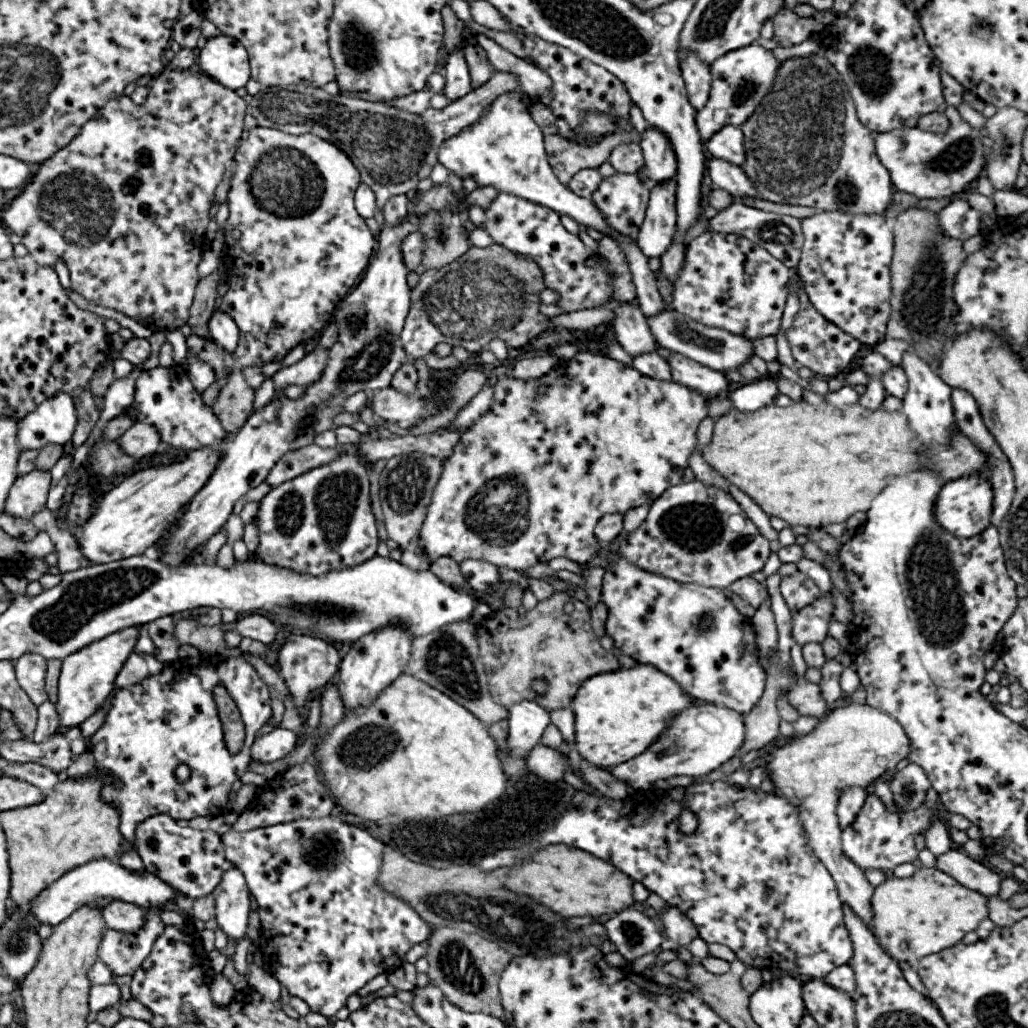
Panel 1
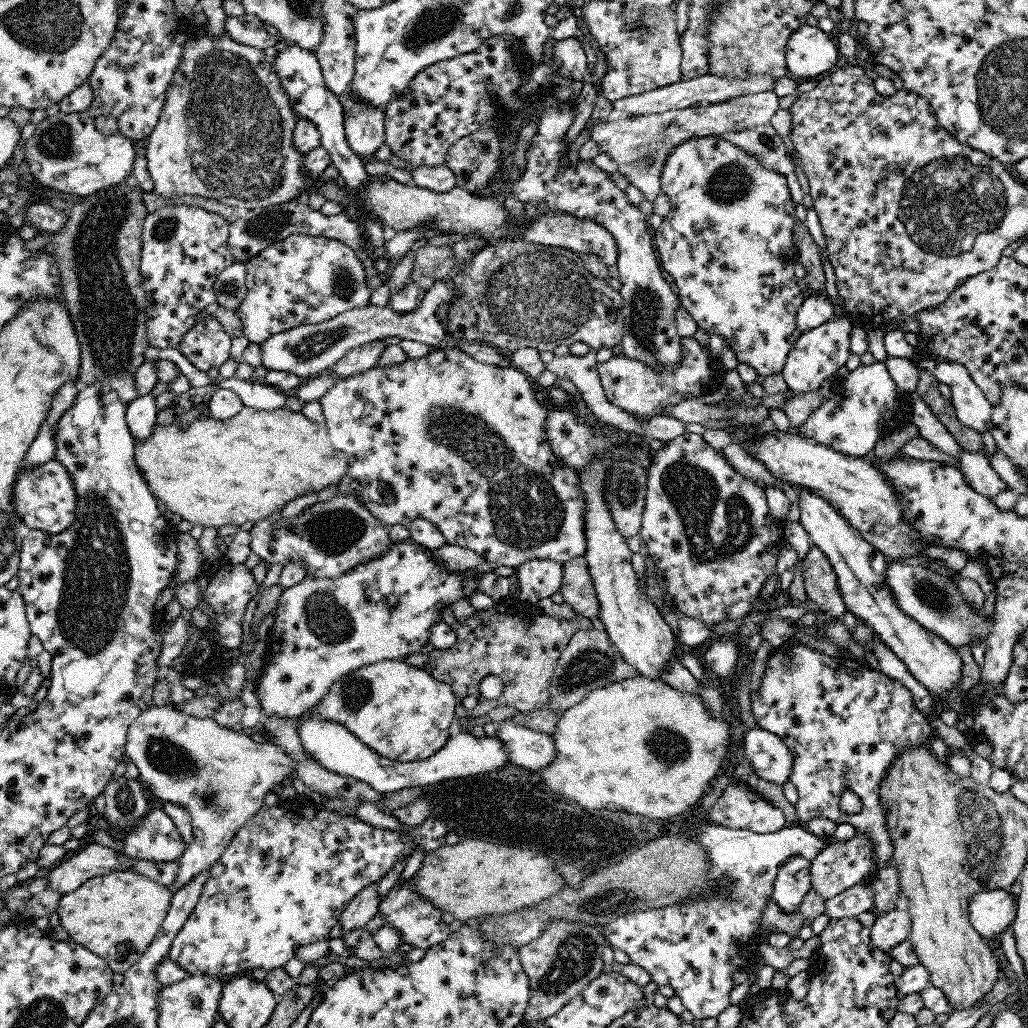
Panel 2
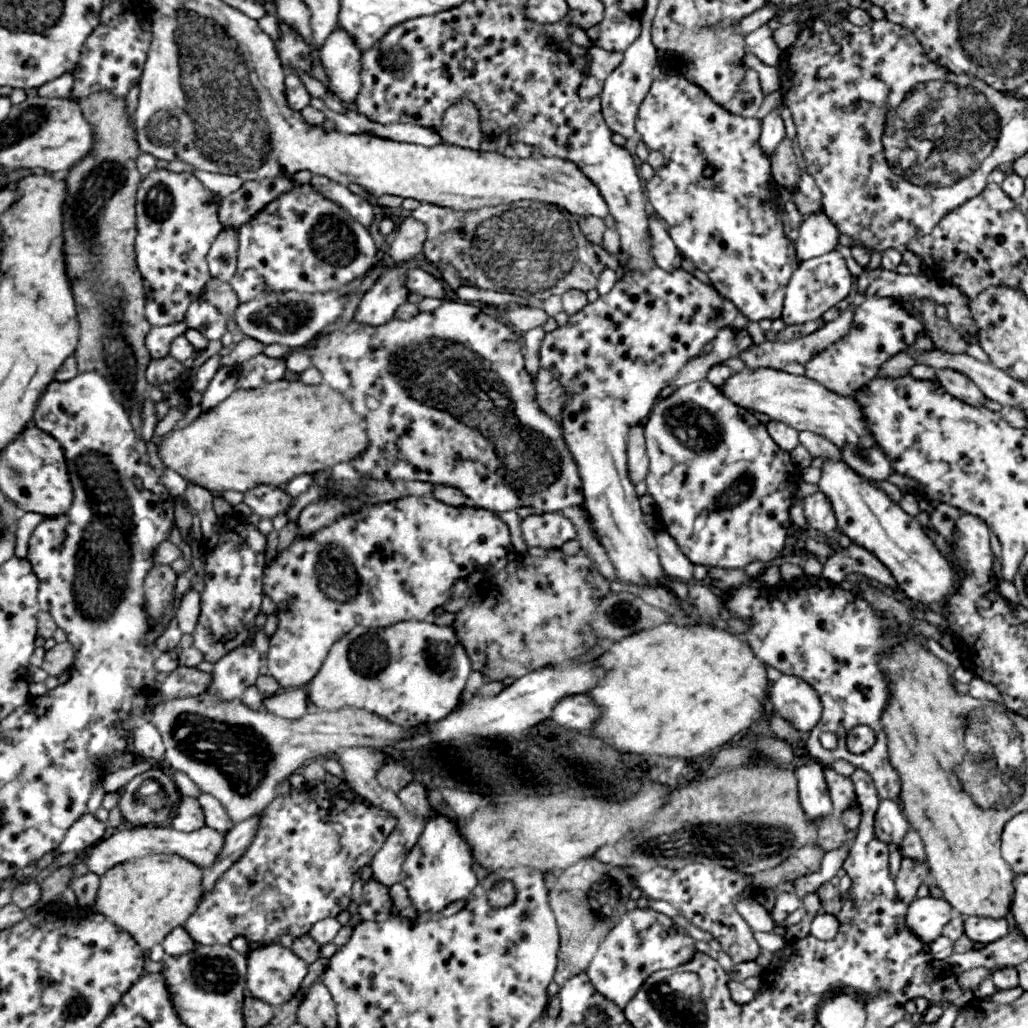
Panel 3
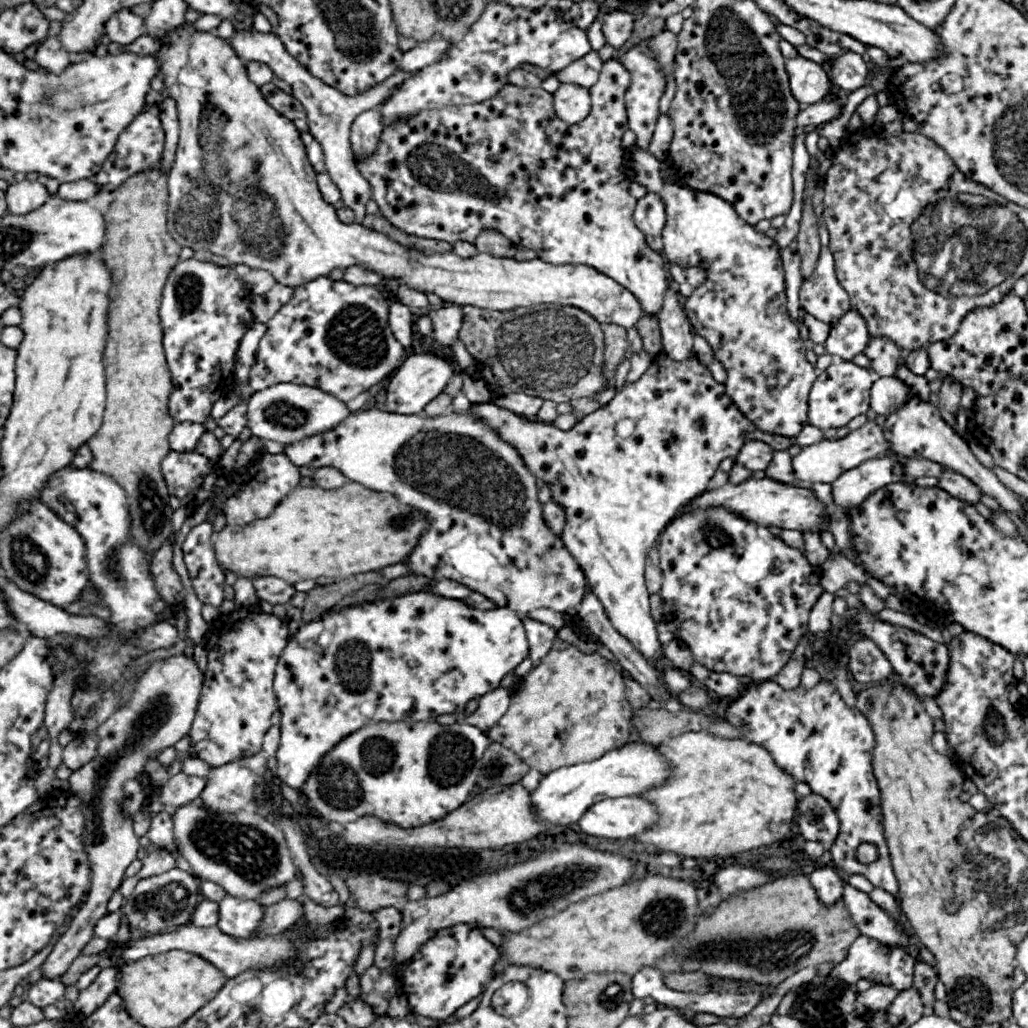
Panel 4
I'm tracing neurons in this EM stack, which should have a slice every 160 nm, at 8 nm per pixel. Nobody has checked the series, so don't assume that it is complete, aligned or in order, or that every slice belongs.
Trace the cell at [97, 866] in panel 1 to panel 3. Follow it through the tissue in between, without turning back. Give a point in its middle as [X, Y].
[1025, 838]

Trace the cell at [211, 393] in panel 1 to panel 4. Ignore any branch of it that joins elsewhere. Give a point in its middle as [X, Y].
[840, 393]

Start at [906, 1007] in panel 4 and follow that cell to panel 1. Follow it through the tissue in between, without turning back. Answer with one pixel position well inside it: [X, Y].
[125, 917]

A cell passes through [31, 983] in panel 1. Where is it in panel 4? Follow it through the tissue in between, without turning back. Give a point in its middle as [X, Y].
[970, 889]

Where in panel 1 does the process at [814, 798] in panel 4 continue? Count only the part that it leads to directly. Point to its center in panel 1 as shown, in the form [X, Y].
[276, 745]

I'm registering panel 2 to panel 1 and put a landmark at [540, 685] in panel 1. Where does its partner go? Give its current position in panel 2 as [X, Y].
[487, 685]

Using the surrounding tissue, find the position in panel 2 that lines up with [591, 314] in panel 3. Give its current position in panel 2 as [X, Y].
[595, 364]

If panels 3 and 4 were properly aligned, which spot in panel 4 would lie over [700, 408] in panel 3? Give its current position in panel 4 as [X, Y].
[721, 517]

